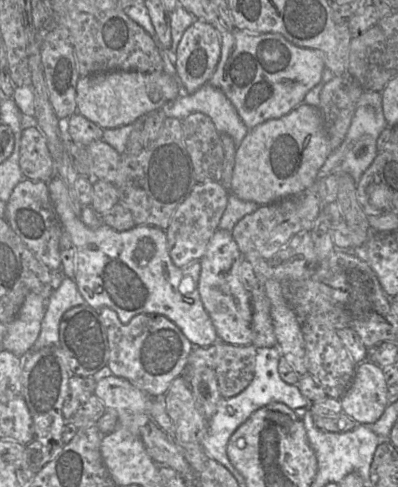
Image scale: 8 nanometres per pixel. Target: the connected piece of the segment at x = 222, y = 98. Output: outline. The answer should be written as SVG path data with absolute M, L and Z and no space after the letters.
M207 83L193 93L181 93L161 110L166 117L183 120L188 115L201 112L208 115L219 133L226 133L238 147L249 129L222 90Z

